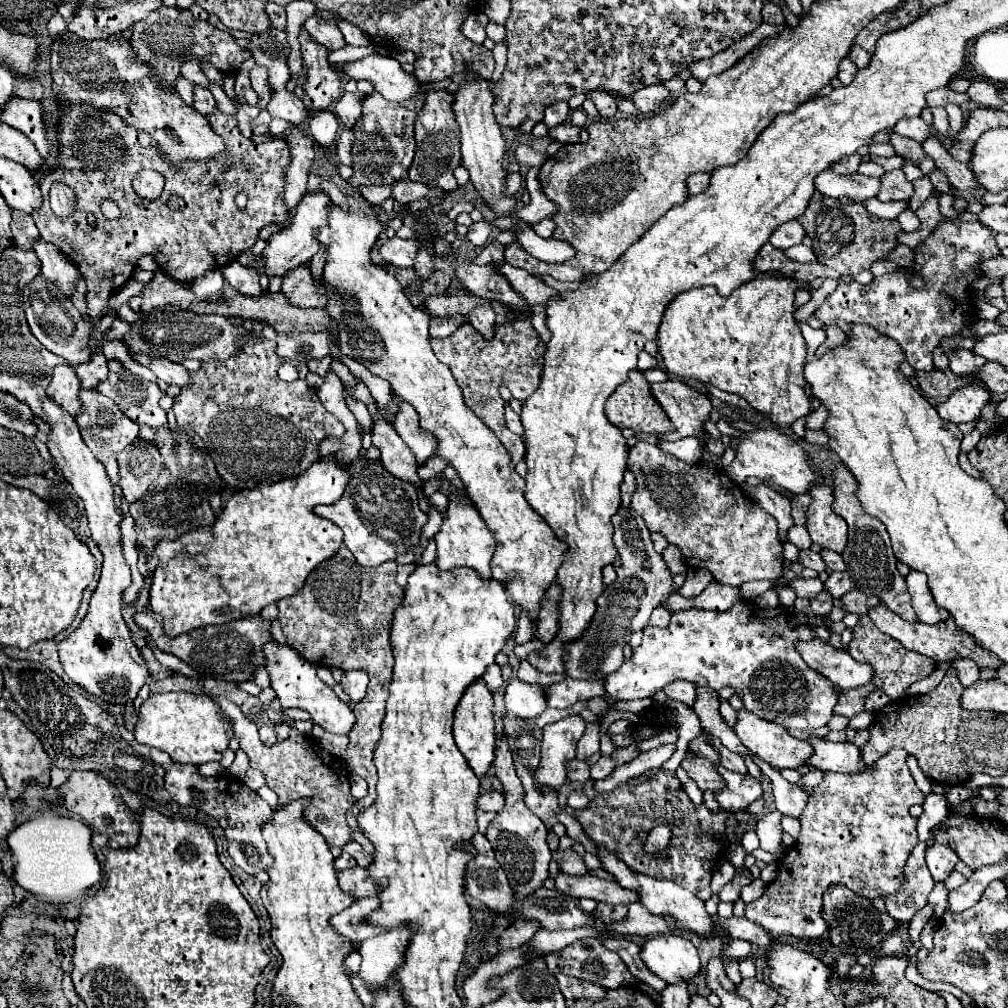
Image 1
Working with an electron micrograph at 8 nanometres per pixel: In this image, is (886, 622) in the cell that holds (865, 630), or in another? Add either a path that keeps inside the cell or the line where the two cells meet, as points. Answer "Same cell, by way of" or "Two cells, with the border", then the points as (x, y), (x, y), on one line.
Two cells, with the border (883, 605), (869, 610), (869, 616), (877, 625), (877, 628), (883, 634), (889, 635), (897, 642), (900, 642), (907, 650), (928, 656), (937, 663)

